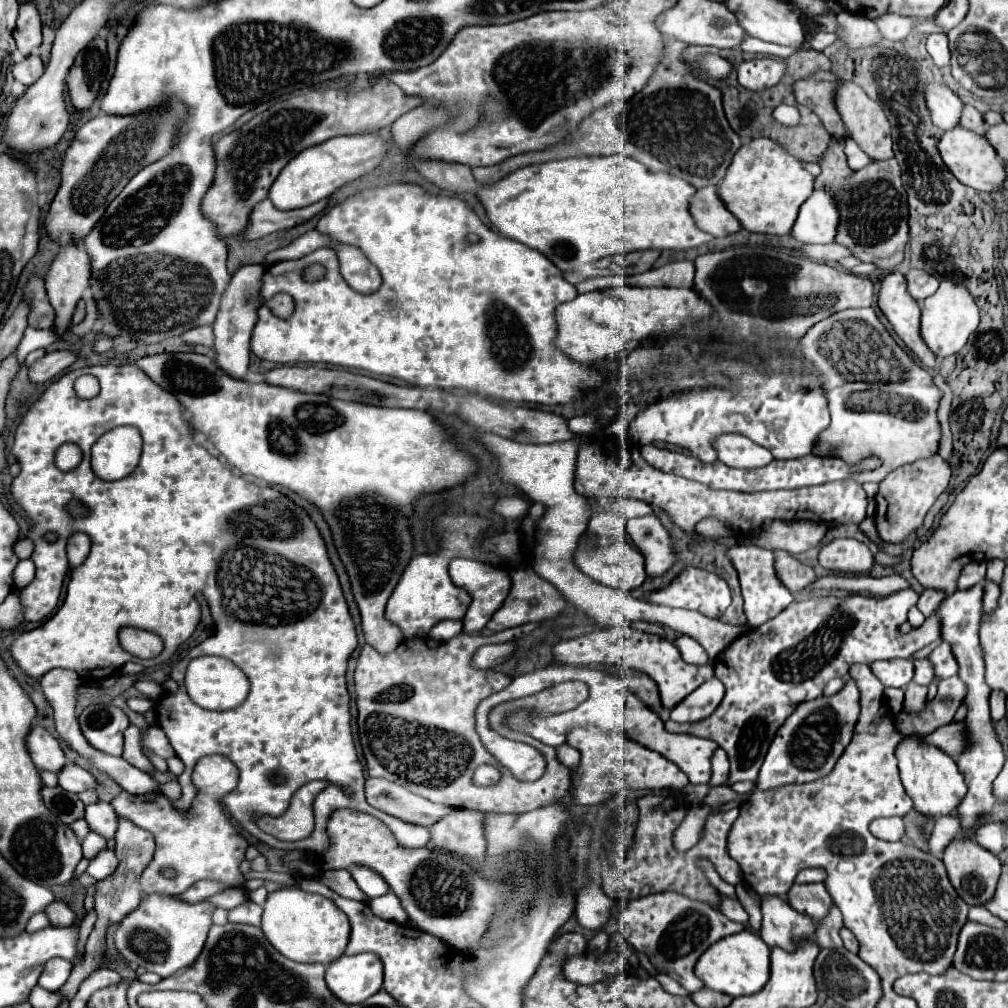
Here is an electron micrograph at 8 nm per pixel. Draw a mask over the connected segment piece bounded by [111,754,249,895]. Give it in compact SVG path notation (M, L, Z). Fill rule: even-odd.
M215 754L200 759L193 774L194 784L198 784L199 795L195 797L189 811L177 809L161 791L153 791L145 795L119 793L111 801L117 817L125 817L137 827L153 833L157 841L153 861L145 867L141 875L141 891L145 895L153 895L153 893L179 895L201 879L211 879L211 881L215 879L221 885L225 885L225 889L243 887L245 883L239 865L245 859L245 851L249 843L229 823L229 819L221 809L221 797L237 785L237 769L227 757ZM167 869L175 871L173 879L163 875L163 871Z

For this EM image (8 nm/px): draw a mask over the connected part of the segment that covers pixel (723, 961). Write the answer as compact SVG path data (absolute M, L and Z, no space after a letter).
M743 929L737 935L729 935L723 937L721 941L715 941L699 957L695 965L695 973L705 983L705 987L713 991L721 991L731 997L751 995L757 993L769 979L769 953L771 953L769 945L765 945L765 941L759 935Z

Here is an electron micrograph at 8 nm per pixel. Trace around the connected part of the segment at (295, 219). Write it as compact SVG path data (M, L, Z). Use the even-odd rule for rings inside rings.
M265 199L259 205L255 205L255 209L251 213L251 223L249 223L247 231L243 233L243 237L245 239L259 239L259 237L271 235L275 231L283 231L283 229L297 227L301 223L307 223L317 213L321 213L327 207L327 203L329 203L329 199L323 199L323 201L313 203L309 207L303 207L303 209L279 211L273 207L273 203L269 199Z

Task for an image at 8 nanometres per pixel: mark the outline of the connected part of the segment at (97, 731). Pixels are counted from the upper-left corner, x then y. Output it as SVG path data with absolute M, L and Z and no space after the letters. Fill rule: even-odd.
M89 705L79 715L79 725L85 739L95 749L119 757L123 751L123 733L131 721L119 707Z

